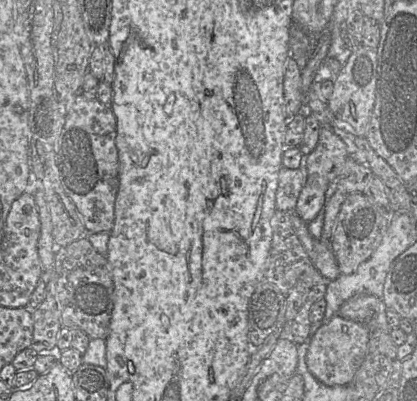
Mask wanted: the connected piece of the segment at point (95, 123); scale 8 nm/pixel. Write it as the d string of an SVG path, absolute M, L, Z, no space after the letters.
M76 94L66 107L63 129L59 136L57 168L63 188L75 205L88 233L110 233L115 220L115 204L119 189L119 156L117 145L117 117L111 105L101 103L97 97Z

